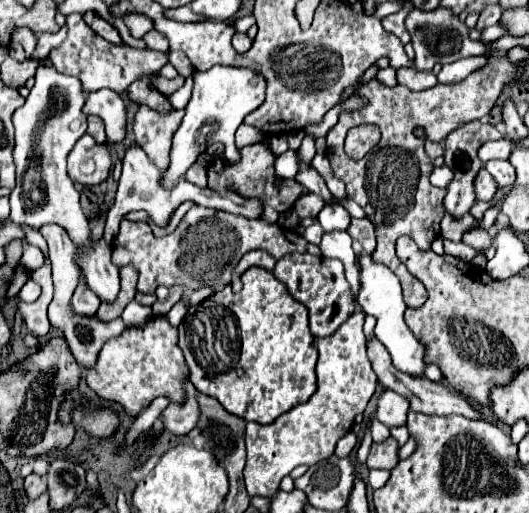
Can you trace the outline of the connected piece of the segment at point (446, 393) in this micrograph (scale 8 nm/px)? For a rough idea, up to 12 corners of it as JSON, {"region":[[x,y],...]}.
{"region":[[378,338],[368,358],[378,382],[428,416],[482,414],[444,382],[394,368]]}

